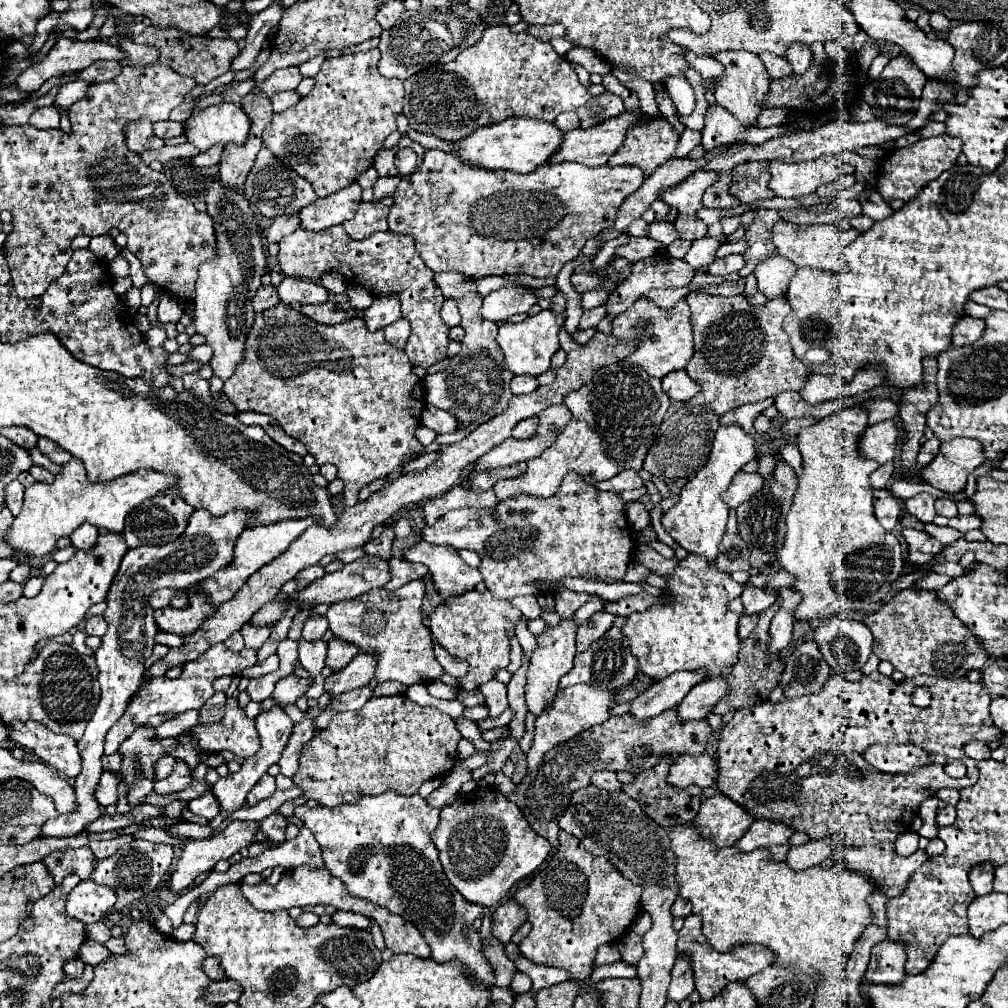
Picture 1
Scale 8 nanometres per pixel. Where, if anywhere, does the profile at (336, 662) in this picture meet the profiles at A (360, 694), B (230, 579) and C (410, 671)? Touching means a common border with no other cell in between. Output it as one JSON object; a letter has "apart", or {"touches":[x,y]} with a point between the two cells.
{"A":"apart","B":"apart","C":{"touches":[348,642]}}

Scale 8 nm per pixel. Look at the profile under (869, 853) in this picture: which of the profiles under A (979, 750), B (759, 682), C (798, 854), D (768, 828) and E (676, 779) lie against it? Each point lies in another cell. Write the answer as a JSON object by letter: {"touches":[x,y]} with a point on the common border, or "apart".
{"A":{"touches":[971,741]},"B":{"touches":[753,705]},"C":{"touches":[831,835]},"D":{"touches":[776,822]},"E":{"touches":[718,769]}}

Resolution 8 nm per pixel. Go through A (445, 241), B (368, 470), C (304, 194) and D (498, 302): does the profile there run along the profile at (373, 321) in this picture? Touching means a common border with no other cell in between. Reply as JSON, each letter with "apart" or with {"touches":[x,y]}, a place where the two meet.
{"A":"apart","B":{"touches":[367,325]},"C":"apart","D":"apart"}

